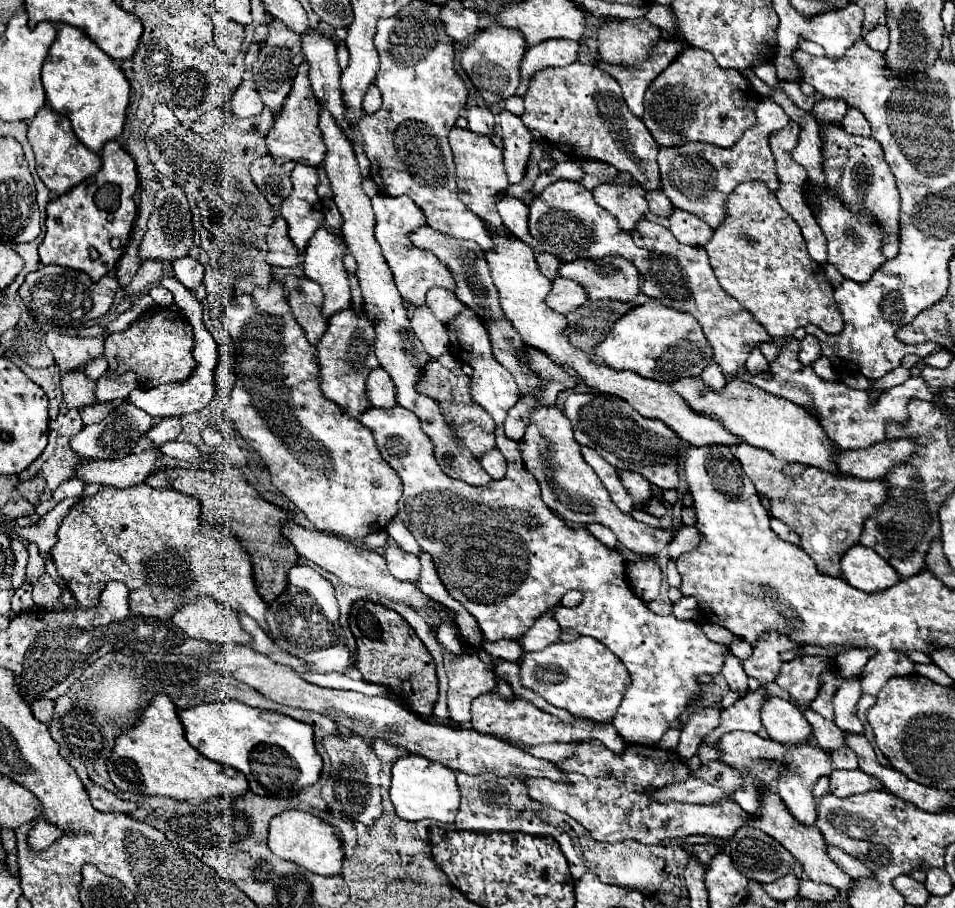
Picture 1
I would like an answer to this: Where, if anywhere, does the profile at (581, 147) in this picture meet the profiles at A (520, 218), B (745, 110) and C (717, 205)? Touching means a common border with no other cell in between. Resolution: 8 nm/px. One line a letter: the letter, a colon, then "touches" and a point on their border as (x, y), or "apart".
A: apart
B: touches (649, 132)
C: touches (658, 167)

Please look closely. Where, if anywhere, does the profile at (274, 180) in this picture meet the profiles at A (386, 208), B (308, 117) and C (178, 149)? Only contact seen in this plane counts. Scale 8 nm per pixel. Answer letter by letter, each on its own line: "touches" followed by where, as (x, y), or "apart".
A: apart
B: touches (280, 163)
C: touches (256, 185)

